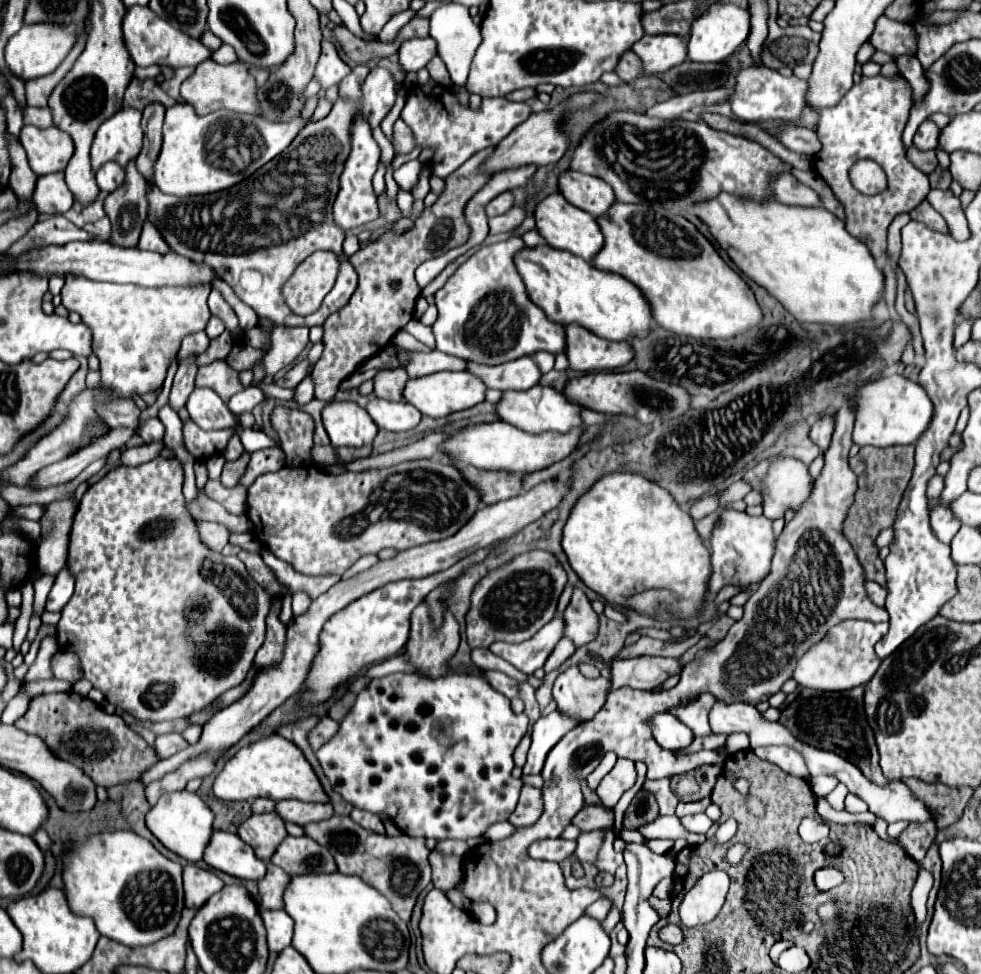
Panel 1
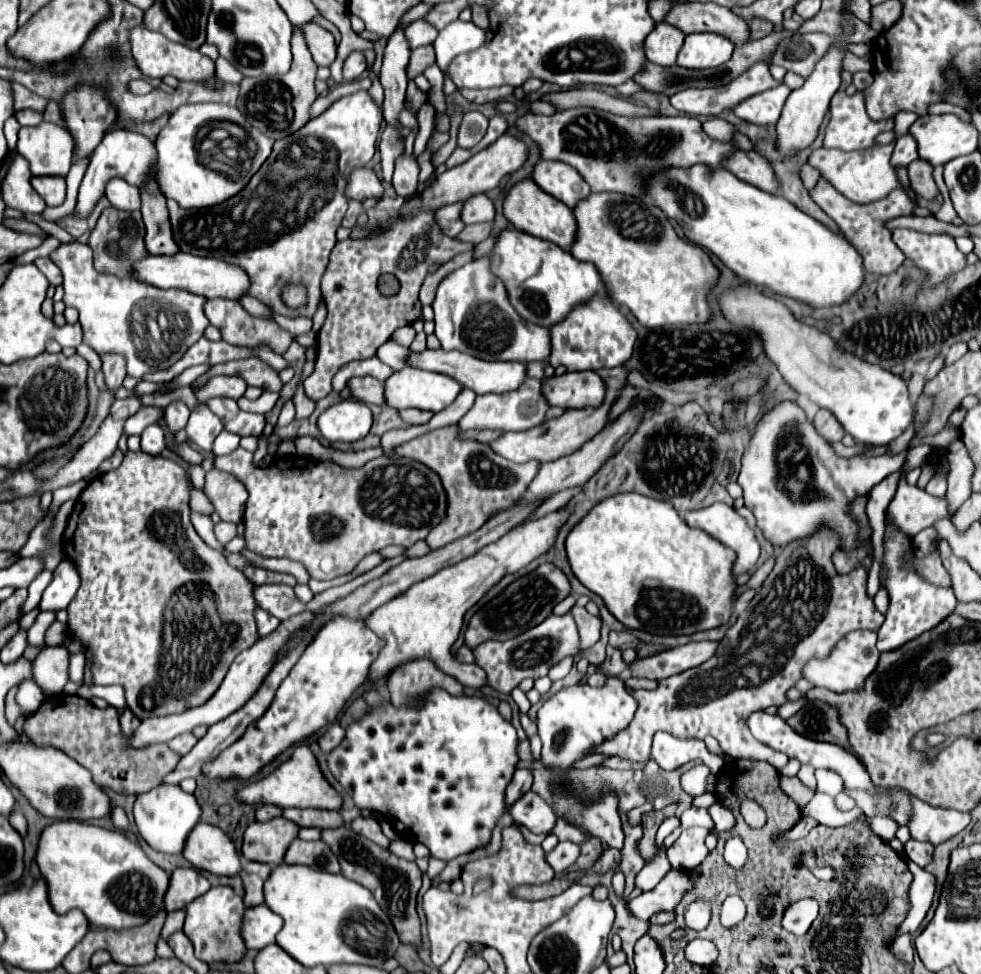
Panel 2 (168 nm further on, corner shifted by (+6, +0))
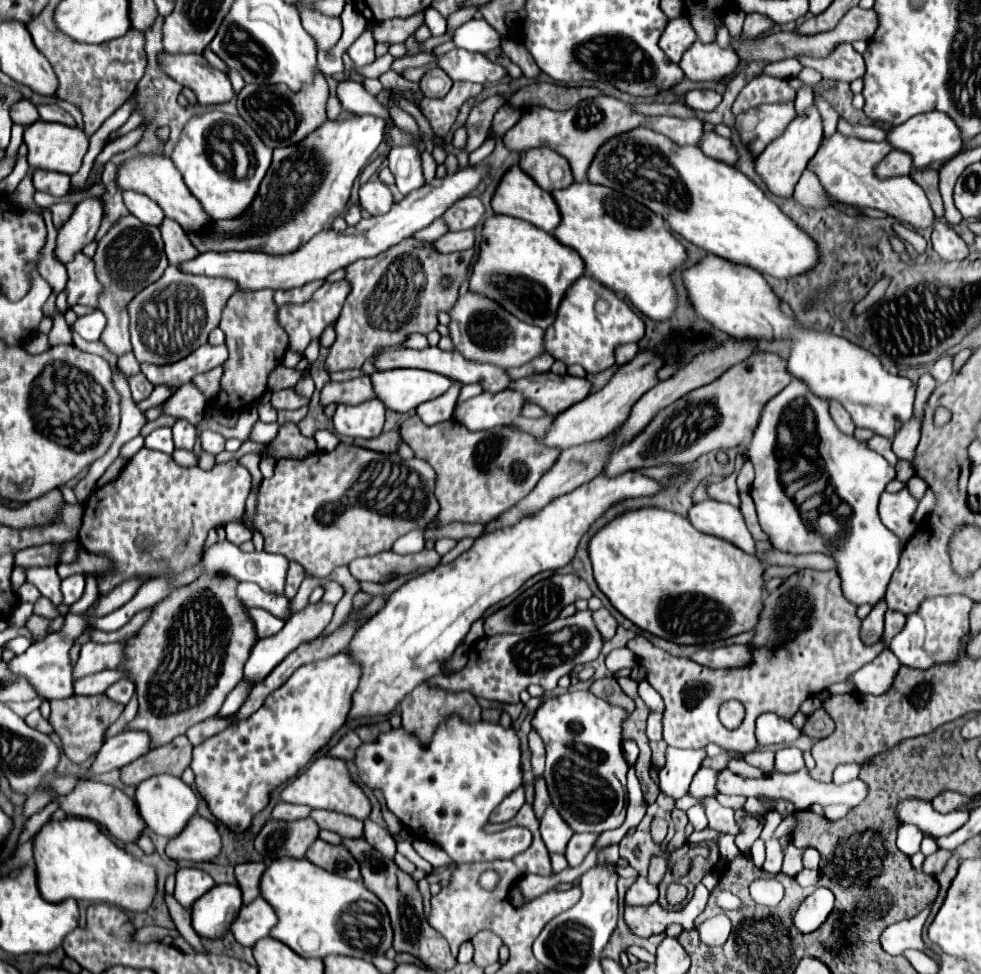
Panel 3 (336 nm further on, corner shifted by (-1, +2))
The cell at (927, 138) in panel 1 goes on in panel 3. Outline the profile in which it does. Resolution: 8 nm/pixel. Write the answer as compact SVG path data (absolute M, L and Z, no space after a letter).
M894 149L892 153L888 153L884 157L884 161L880 161L880 165L876 167L876 173L880 173L880 177L892 177L892 175L910 175L912 171L912 157L900 149Z

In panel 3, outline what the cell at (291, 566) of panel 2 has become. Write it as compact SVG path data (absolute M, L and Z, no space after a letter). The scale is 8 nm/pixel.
M326 581L322 587L324 587L324 599L322 599L324 603L336 605L336 603L342 599L342 595L344 595L342 585L336 583L336 581Z

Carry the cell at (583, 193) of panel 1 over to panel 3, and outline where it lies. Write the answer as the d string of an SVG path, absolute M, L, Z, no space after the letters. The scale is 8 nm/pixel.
M548 147L530 149L522 153L520 167L546 191L554 193L558 189L566 189L574 183L572 169L568 161Z

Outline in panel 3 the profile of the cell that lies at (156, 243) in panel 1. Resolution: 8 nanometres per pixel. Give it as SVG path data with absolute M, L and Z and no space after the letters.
M166 217L160 223L160 233L164 239L164 251L166 251L170 265L178 265L180 261L188 261L198 255L196 247L188 241L186 231L174 219Z

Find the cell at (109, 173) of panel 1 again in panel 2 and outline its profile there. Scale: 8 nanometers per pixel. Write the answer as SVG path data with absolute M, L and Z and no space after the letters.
M111 179L105 189L105 197L115 209L137 211L141 207L141 193L137 187L131 187L123 179Z

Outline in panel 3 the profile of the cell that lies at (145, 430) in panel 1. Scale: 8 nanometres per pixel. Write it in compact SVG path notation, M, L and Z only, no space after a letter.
M170 427L154 429L154 431L146 437L146 447L170 455L170 453L174 451L174 443L172 443L172 431L170 431Z

